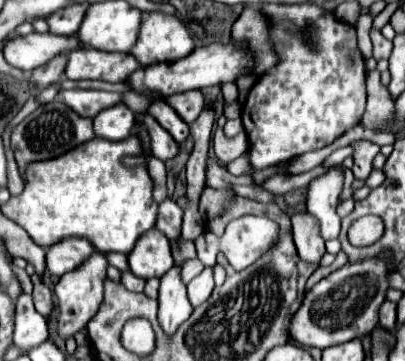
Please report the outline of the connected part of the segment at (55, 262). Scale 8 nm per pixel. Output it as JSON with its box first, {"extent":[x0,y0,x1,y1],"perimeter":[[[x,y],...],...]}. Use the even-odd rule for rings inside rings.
{"extent":[47,238,95,276],"perimeter":[[[65,238],[57,244],[53,244],[47,252],[47,268],[55,276],[63,276],[65,272],[71,272],[85,264],[91,254],[95,254],[95,248],[85,238]]]}

